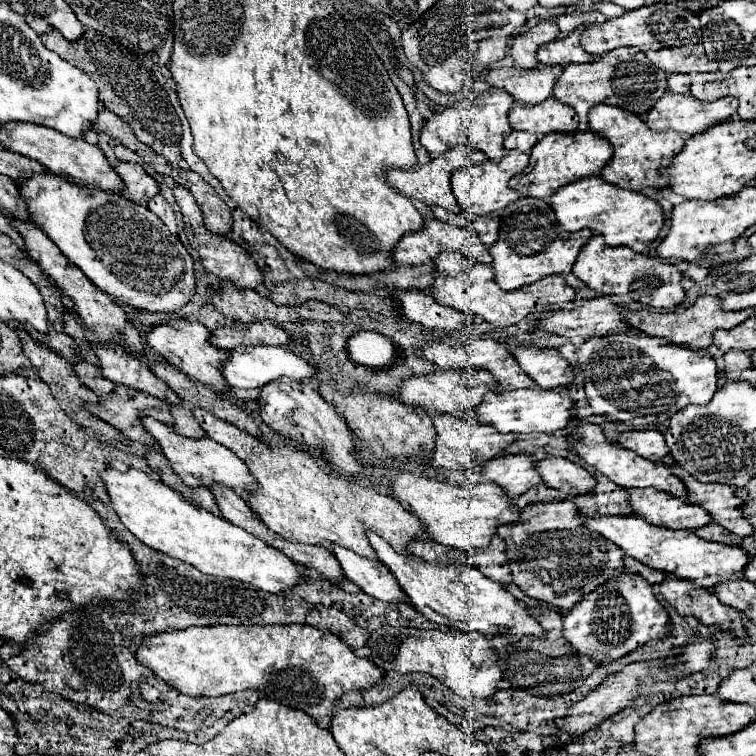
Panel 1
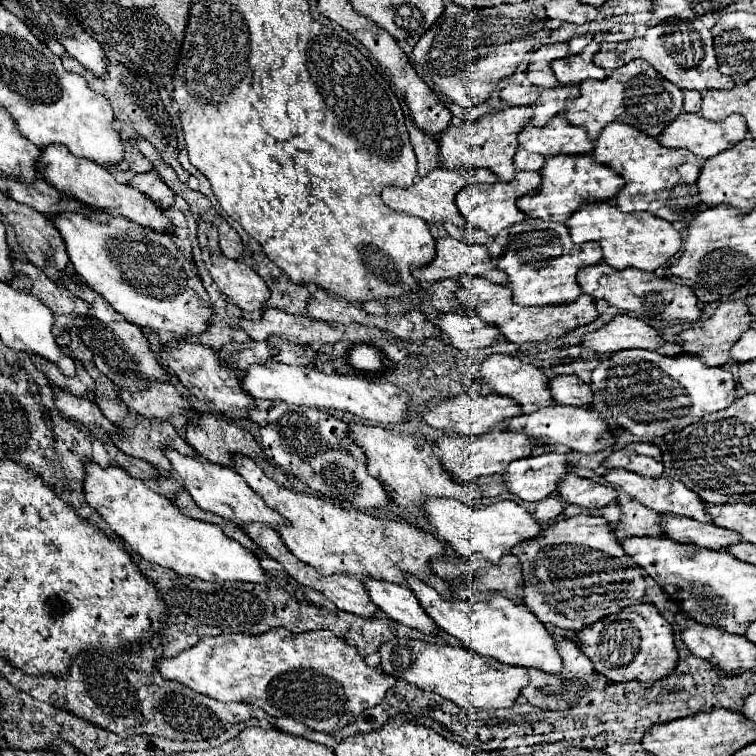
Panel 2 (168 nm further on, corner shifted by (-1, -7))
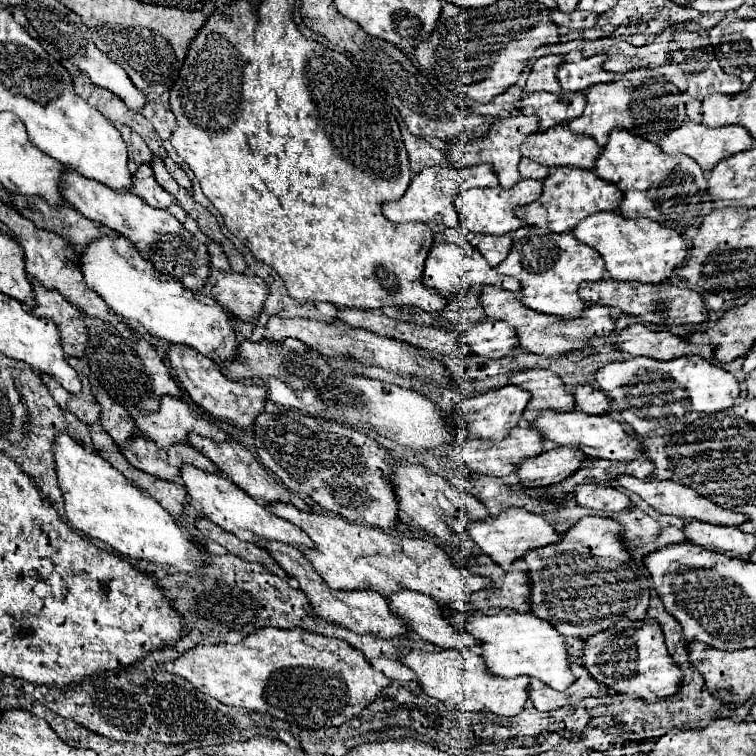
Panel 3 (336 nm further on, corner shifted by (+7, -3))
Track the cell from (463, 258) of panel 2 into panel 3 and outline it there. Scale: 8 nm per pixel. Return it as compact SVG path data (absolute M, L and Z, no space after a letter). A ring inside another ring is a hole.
M442 242L434 244L428 258L426 258L426 268L424 268L424 278L422 282L428 288L436 288L448 294L458 294L458 292L468 292L472 286L498 286L510 292L520 292L520 284L514 278L502 276L492 268L484 256L472 246L472 244L452 244L452 242Z

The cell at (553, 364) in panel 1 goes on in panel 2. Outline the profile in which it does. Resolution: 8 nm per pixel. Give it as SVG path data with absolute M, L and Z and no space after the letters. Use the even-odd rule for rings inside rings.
M560 374L550 378L550 394L556 404L586 406L592 402L592 390L578 376Z

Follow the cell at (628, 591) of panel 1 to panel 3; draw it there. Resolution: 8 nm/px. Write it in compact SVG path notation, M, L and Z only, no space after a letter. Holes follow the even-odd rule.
M624 620L624 630L610 628L594 634L584 642L584 660L594 680L606 684L614 692L630 694L632 698L642 698L646 702L674 696L682 684L682 672L668 654L664 634L654 620Z

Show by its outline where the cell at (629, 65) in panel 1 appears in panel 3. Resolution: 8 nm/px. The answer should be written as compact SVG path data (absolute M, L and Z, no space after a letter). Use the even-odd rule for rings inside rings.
M638 68L626 72L622 80L612 84L598 84L586 90L586 110L580 118L568 122L568 128L574 134L590 136L598 142L598 146L606 146L608 136L614 128L628 130L640 138L650 142L660 142L660 136L668 130L676 130L686 120L686 98L682 92L676 92L672 84L656 82L656 74L650 68ZM664 90L672 90L664 94Z

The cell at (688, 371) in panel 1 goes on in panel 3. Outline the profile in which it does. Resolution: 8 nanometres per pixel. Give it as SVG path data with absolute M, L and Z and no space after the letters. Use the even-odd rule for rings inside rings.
M682 356L670 362L658 362L654 358L612 362L596 372L596 380L604 394L614 402L618 414L642 438L684 432L702 414L712 414L734 406L734 400L740 394L740 384L734 374L698 356Z

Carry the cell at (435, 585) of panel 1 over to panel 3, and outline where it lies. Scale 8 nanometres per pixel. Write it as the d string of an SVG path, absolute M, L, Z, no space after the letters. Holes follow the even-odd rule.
M452 610L450 622L454 622L456 628L466 630L482 640L482 658L488 664L488 670L502 678L516 678L516 676L530 676L538 678L540 682L548 684L556 692L564 692L574 682L574 676L570 672L570 656L566 648L566 640L556 628L540 620L534 614L520 614L516 610L500 610L494 616L486 616L482 612L476 612L472 616L462 616Z

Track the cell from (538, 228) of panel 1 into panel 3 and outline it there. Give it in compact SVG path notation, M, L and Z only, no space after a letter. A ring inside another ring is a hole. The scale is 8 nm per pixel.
M524 226L510 234L514 244L508 258L496 268L500 274L512 276L522 284L520 300L524 306L562 318L580 318L584 302L578 296L582 282L598 282L604 278L604 262L596 250L578 242L572 232L568 234L536 234L534 226Z

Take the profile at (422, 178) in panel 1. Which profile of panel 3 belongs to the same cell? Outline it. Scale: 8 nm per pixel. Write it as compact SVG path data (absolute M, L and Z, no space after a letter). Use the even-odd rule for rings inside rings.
M480 164L480 166L472 166L472 168L430 166L412 178L410 188L402 196L402 200L384 204L384 216L396 224L400 224L400 222L426 222L426 224L434 222L434 224L442 224L446 228L456 228L460 224L458 210L454 206L454 200L458 198L458 194L468 188L494 188L494 186L498 186L498 178L494 174L494 168L490 168L488 164Z

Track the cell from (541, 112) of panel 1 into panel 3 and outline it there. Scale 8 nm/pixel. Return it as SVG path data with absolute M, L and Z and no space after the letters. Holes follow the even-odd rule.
M554 126L546 132L530 134L520 150L526 158L550 168L570 166L594 170L602 148L590 136L578 136L566 126Z

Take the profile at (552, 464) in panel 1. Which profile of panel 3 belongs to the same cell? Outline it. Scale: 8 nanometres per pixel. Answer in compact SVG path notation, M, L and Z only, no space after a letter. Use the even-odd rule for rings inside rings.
M582 484L582 486L576 486L574 490L574 500L584 506L584 508L594 508L594 510L604 510L604 512L620 512L620 510L626 510L626 508L632 508L632 502L630 498L608 486L608 484Z

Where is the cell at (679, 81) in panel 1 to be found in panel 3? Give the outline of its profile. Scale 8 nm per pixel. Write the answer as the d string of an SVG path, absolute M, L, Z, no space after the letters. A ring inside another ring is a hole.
M692 98L688 104L686 104L686 110L688 110L688 118L696 124L702 124L702 104L700 100Z

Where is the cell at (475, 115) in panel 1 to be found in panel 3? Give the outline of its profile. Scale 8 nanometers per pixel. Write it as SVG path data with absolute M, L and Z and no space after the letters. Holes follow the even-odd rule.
M516 114L516 116L508 116L508 118L498 118L490 132L484 138L478 138L474 142L468 144L452 144L450 148L450 162L458 168L466 168L466 166L476 166L476 164L492 164L500 186L510 190L518 180L520 180L520 172L518 172L518 164L522 160L520 154L520 144L534 132L538 132L538 118L536 116L524 116L524 114Z

